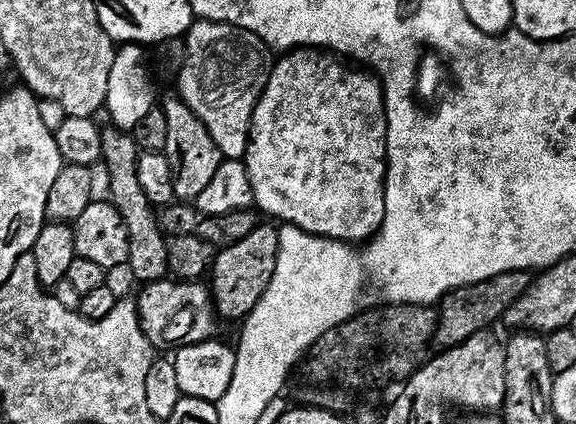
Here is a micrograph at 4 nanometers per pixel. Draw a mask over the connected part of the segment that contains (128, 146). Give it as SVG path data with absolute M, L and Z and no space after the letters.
M115 126L105 127L102 131L102 168L108 171L108 192L110 202L120 211L120 217L124 219L124 225L128 231L128 263L127 271L132 271L132 276L136 280L141 280L144 286L154 284L158 280L165 279L169 275L168 270L168 246L166 233L158 219L157 213L152 207L152 203L146 198L142 191L142 182L138 182L138 162L142 153L140 147L136 145L135 135L131 131L123 130Z

